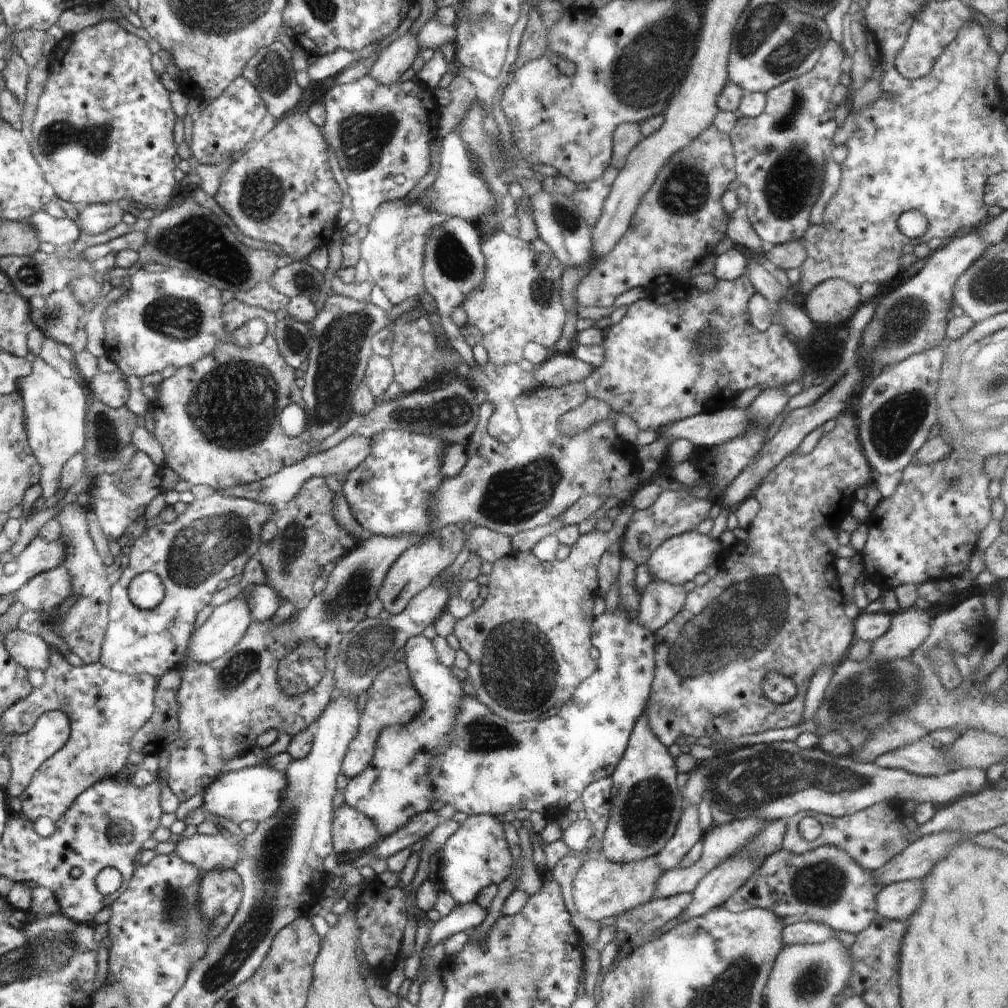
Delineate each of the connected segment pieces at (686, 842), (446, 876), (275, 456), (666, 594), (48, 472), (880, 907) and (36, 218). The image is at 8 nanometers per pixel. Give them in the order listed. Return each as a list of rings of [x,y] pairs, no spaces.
[[[685,806],[681,820],[672,839],[662,848],[662,851],[652,857],[662,871],[677,868],[688,850],[702,840],[705,835],[698,823],[698,806]]]
[[[485,813],[466,818],[456,833],[446,840],[443,849],[444,852],[439,852],[442,859],[439,891],[448,893],[456,905],[475,903],[478,893],[490,884],[501,883],[512,866],[502,822]]]
[[[233,299],[223,305],[221,318],[225,332],[230,334],[249,320],[261,318],[268,325],[268,334],[263,342],[248,348],[236,346],[231,341],[221,341],[208,356],[190,365],[190,368],[181,367],[173,376],[162,380],[158,396],[150,402],[148,409],[156,420],[153,435],[166,455],[166,466],[191,486],[211,486],[214,491],[224,492],[236,486],[262,481],[282,468],[298,463],[306,456],[304,449],[311,443],[313,445],[313,441],[307,429],[298,436],[287,436],[279,422],[286,404],[296,404],[302,408],[304,403],[301,389],[295,382],[297,377],[294,370],[276,352],[275,313]]]
[[[661,581],[648,584],[639,596],[637,620],[643,629],[656,633],[683,608],[688,592],[684,585],[672,585]]]
[[[38,356],[31,359],[31,374],[20,386],[24,400],[28,400],[28,428],[32,428],[32,448],[40,456],[43,466],[41,502],[56,496],[61,490],[61,473],[64,464],[79,451],[85,451],[85,415],[89,403],[82,383],[75,377],[63,378],[52,366]]]
[[[922,881],[884,885],[875,897],[875,912],[882,918],[906,924],[918,908],[923,893]]]
[[[46,211],[36,212],[31,217],[31,223],[37,228],[41,242],[51,242],[57,248],[76,241],[81,234],[76,220],[71,220],[67,216],[56,219]]]

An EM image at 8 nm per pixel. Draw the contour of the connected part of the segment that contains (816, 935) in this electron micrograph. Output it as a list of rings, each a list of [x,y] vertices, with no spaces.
[[[813,921],[796,922],[785,926],[783,938],[785,946],[798,944],[823,944],[836,936],[836,932],[827,923]]]

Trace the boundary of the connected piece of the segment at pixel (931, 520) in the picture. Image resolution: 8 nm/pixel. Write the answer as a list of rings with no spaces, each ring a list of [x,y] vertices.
[[[953,449],[935,464],[920,463],[913,458],[908,467],[898,474],[896,491],[889,498],[882,498],[865,522],[868,541],[862,551],[862,562],[863,574],[870,587],[884,592],[903,585],[952,580],[969,572],[980,534],[991,520],[991,480],[985,472],[986,460],[982,453],[970,449]]]

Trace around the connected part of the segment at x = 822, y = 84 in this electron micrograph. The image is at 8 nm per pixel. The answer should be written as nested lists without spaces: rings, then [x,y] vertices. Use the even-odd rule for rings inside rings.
[[[830,40],[821,51],[820,59],[809,72],[789,79],[766,92],[762,114],[758,117],[740,118],[729,133],[737,180],[748,188],[747,218],[759,237],[761,250],[764,252],[777,245],[802,239],[811,225],[809,215],[823,185],[823,163],[835,148],[832,137],[837,130],[837,123],[830,96],[843,73],[840,64],[845,55],[842,48]]]

